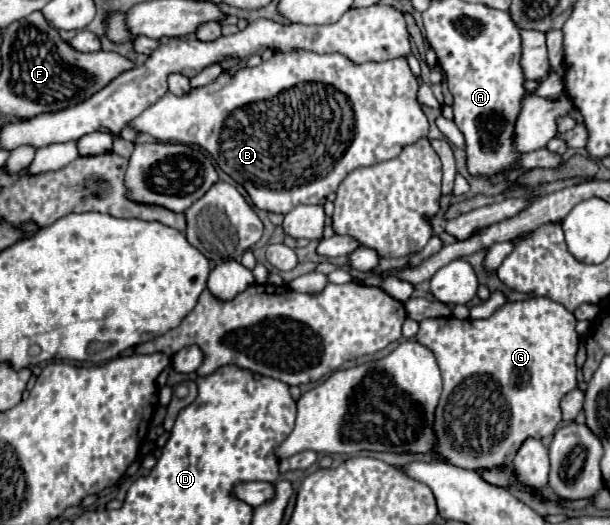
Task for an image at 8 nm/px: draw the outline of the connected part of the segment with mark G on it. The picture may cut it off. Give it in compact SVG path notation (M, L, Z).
M531 297L531 299L525 299L525 301L505 303L501 309L497 309L487 319L465 319L465 321L461 321L457 317L439 317L439 319L421 321L417 341L423 343L425 347L429 347L435 353L435 359L439 363L441 377L443 377L443 395L441 395L441 401L439 401L439 407L437 407L437 419L435 419L435 431L437 431L437 437L439 437L437 455L441 455L443 459L447 459L449 463L453 463L457 467L477 471L481 467L497 467L501 463L511 463L517 449L521 447L521 443L529 437L543 439L543 437L551 435L557 429L557 425L563 421L561 419L561 405L559 405L563 395L577 387L575 353L577 353L577 345L579 345L579 335L575 331L575 323L577 323L577 319L573 317L571 311L567 311L561 303L551 301L547 297Z

